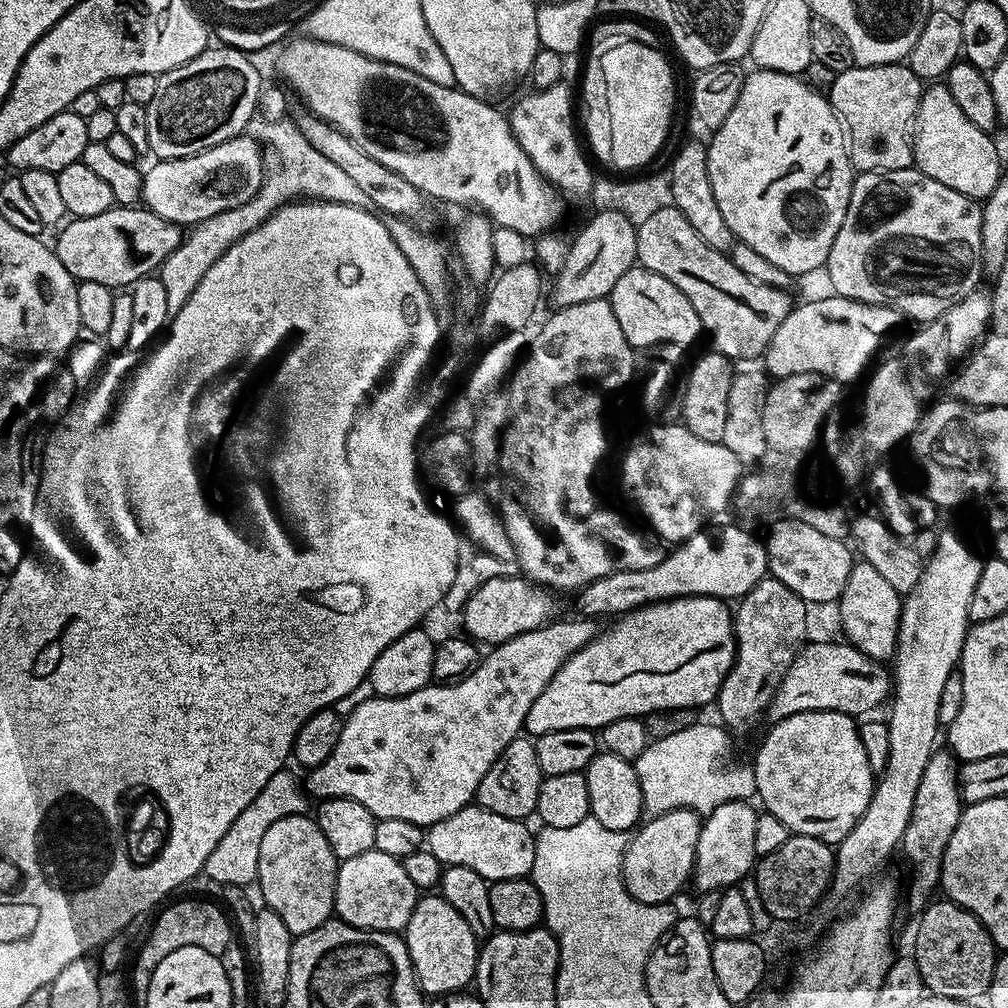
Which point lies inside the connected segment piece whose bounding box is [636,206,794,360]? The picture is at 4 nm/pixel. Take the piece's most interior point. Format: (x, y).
(740, 314)

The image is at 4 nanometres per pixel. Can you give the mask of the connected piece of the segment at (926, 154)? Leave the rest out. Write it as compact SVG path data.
M936 82L923 89L912 133L914 164L921 172L942 182L942 186L950 186L950 190L958 190L964 196L983 202L1002 178L1000 152L992 139L962 114L947 83Z

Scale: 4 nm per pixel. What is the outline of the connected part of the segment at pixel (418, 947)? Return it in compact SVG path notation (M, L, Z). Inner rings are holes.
M424 894L419 897L410 914L410 922L402 933L404 945L416 971L420 991L432 998L456 994L473 983L476 974L478 937L466 926L466 918L446 902L443 895ZM436 895L436 896L432 896Z

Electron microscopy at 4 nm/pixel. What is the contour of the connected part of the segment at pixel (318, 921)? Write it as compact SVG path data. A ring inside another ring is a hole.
M307 815L282 818L278 822L274 822L274 826L270 826L270 830L266 830L266 834L262 834L256 880L258 885L260 884L261 894L264 895L263 903L280 915L282 922L286 922L286 926L292 931L293 937L301 936L322 926L333 915L337 867L336 855L333 854L332 847L321 834L320 825Z

